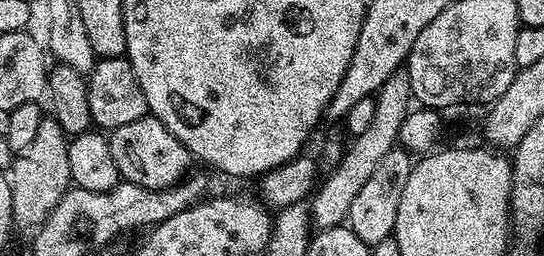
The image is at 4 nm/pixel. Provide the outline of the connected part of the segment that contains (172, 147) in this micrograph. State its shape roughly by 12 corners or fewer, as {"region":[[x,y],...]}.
{"region":[[159,119],[115,128],[122,179],[167,188],[195,159]]}

